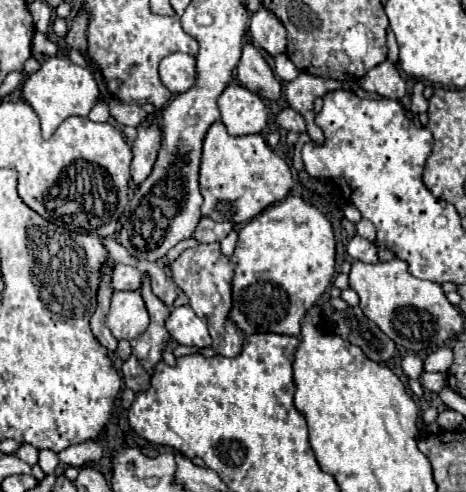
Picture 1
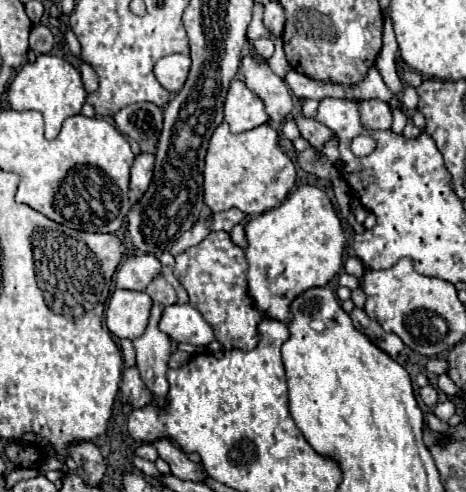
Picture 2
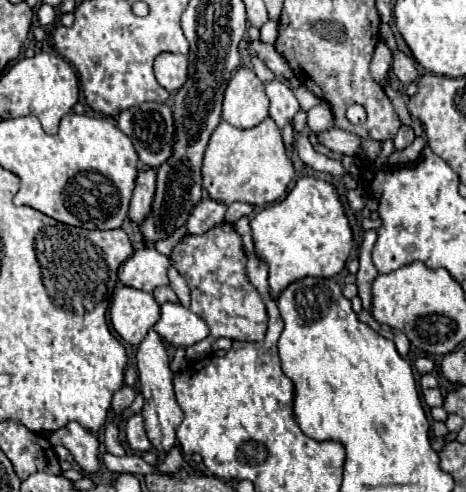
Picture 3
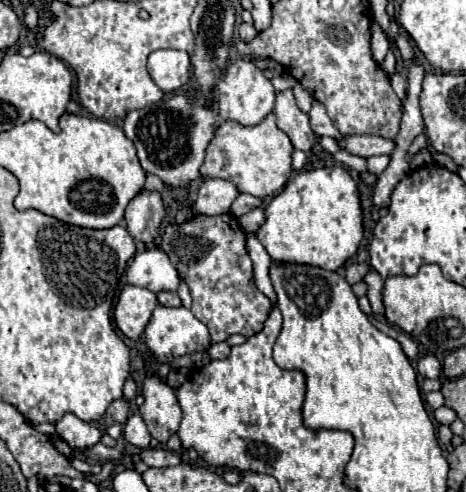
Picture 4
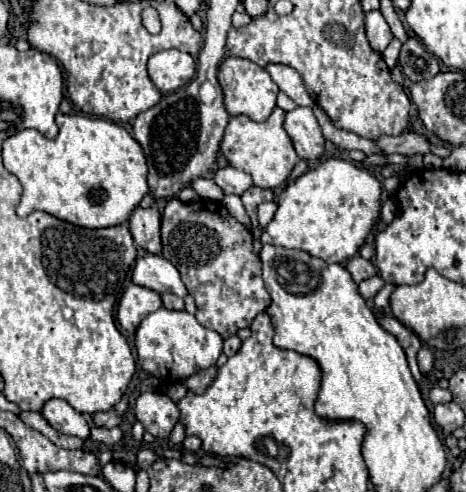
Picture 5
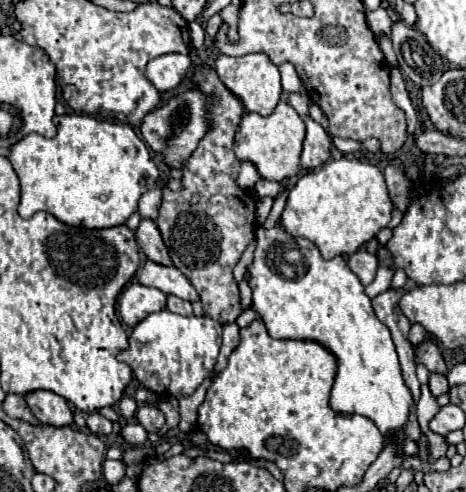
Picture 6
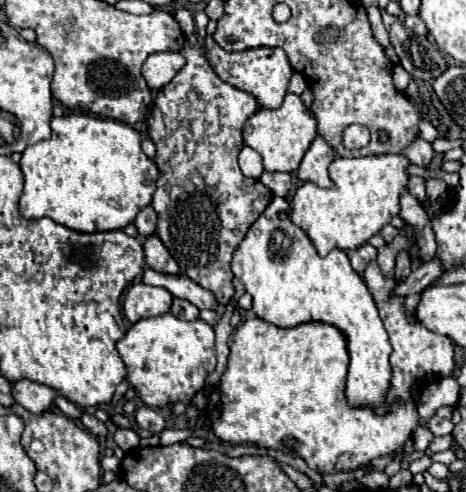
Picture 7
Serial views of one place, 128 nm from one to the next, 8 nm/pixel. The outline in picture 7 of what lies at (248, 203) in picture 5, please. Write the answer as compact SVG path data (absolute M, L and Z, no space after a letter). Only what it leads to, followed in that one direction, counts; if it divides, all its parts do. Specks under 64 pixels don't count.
M262 172L260 180L276 194L276 196L286 196L290 186L292 186L292 176L288 172Z

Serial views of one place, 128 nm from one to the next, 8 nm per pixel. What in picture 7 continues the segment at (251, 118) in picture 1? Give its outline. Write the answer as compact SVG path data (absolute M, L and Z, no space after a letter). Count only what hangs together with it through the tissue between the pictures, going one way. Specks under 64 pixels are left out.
M206 36L206 58L214 72L220 76L220 80L250 92L262 108L278 108L288 92L288 82L294 74L294 68L290 66L290 60L282 48L248 48L244 52L226 52L216 44L212 36Z

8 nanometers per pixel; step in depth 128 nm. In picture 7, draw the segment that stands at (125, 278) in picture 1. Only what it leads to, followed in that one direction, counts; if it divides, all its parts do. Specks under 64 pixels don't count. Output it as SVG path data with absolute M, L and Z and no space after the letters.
M152 268L144 270L142 276L144 284L152 284L152 286L162 286L166 288L172 296L176 298L184 298L188 302L192 302L194 306L208 308L208 310L218 310L218 300L212 292L208 292L206 288L198 286L196 282L192 282L186 274L178 274L178 276L170 276L170 274L160 274L154 272Z

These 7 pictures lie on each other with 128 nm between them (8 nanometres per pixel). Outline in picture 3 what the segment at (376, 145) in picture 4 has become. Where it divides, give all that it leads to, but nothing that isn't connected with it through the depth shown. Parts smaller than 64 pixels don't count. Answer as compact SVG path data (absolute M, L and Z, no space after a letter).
M332 128L328 132L322 132L322 134L318 134L318 138L326 148L330 148L332 152L338 152L338 154L356 156L362 150L362 138L356 134L344 132L340 128Z

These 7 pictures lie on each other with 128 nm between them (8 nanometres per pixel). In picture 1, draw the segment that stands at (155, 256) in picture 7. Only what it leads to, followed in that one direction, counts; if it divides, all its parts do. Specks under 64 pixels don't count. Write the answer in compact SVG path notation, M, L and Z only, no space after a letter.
M152 114L152 126L150 128L138 128L138 138L132 144L132 152L134 152L134 160L130 164L130 172L132 172L132 180L136 186L140 186L152 172L152 166L156 162L156 154L160 148L160 122L158 122L158 114Z

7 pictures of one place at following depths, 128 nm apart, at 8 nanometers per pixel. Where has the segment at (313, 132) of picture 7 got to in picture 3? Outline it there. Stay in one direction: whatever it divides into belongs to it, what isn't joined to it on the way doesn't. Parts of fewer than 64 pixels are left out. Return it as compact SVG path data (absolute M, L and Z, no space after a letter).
M266 118L254 128L240 130L222 120L212 132L204 152L202 180L208 196L224 204L248 202L262 208L282 200L288 192L288 184L294 180L294 166L286 154L282 132L276 128L276 122Z

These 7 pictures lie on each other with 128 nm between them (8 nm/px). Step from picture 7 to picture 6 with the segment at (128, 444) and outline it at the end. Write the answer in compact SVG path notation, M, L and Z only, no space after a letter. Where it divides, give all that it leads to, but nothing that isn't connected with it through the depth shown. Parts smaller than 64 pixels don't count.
M128 424L128 426L122 428L122 438L126 440L126 444L136 446L136 444L144 444L148 434L140 424Z

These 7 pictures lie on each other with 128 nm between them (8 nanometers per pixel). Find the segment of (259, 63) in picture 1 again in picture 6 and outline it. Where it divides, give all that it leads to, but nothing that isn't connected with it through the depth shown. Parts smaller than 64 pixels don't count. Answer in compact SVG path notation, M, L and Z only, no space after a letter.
M306 116L304 122L306 122L306 140L304 140L300 166L306 170L312 170L322 166L330 158L332 140L328 138L326 130L318 122L314 122L310 116Z

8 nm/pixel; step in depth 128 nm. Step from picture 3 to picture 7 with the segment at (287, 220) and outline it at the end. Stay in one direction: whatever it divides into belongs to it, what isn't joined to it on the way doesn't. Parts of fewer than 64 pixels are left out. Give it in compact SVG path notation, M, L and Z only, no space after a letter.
M402 154L336 158L330 164L334 186L320 188L312 182L302 184L292 200L292 220L308 234L320 256L326 256L332 248L360 248L400 212L400 194L408 190L410 166L412 162Z

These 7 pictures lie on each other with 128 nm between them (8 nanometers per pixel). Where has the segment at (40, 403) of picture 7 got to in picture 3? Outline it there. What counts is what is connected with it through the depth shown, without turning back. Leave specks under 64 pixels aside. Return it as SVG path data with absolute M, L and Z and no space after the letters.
M68 422L64 428L56 430L52 434L50 442L66 446L84 472L92 474L98 470L98 466L100 466L100 458L98 458L100 442L92 432L82 428L78 422Z

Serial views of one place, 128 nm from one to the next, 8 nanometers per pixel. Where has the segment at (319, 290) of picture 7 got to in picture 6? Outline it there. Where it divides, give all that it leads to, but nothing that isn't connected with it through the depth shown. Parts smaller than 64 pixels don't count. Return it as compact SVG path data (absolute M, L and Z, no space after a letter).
M280 220L276 222L274 228L264 228L264 224L260 224L256 230L256 238L258 244L254 250L254 260L248 266L250 272L248 284L252 288L252 306L264 320L268 334L272 338L316 340L324 344L328 350L332 350L338 360L338 372L332 388L330 406L340 414L360 414L370 418L380 428L382 434L388 436L390 432L394 432L394 436L390 438L392 442L408 420L412 394L404 384L390 330L376 318L370 298L366 296L358 276L348 268L342 256L324 260L318 248L310 240L290 236L280 224Z

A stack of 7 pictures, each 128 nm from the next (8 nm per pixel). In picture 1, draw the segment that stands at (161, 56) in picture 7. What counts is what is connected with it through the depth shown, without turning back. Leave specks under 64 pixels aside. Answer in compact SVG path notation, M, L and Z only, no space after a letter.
M170 54L160 62L160 80L172 94L186 92L196 80L196 60L190 54Z

